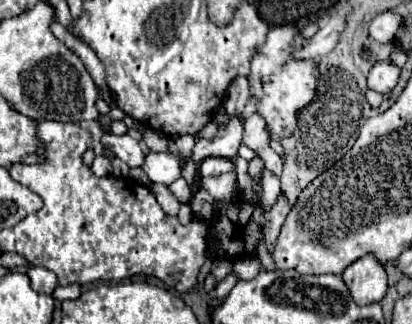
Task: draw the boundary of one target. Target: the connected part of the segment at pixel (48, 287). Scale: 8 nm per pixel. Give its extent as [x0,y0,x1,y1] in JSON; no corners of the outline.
[28,266,58,294]

